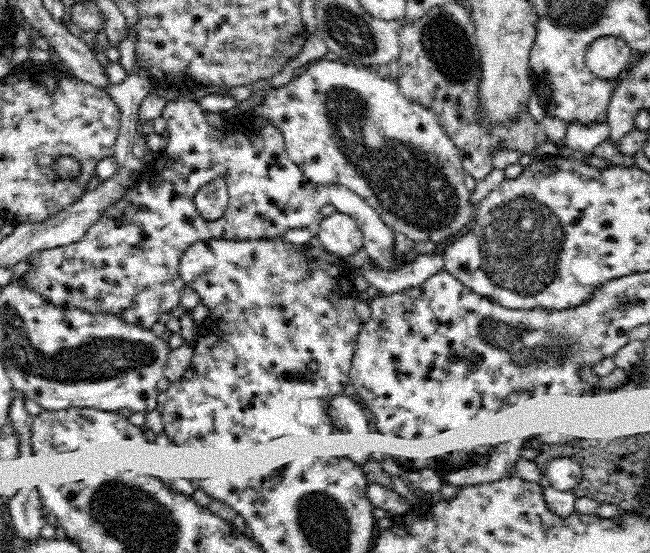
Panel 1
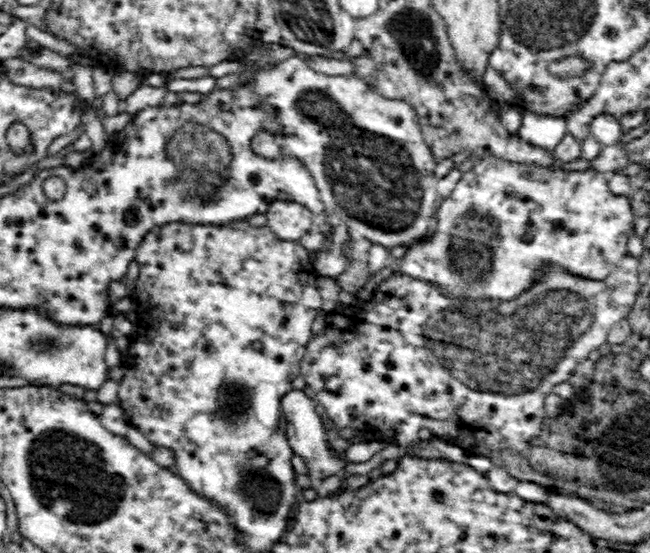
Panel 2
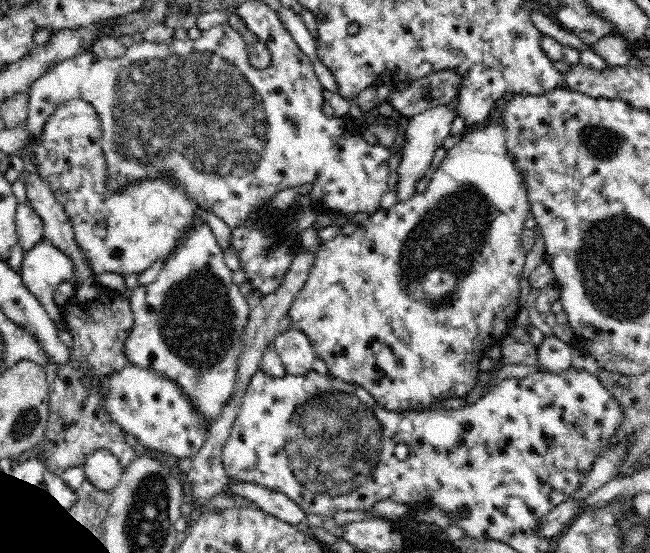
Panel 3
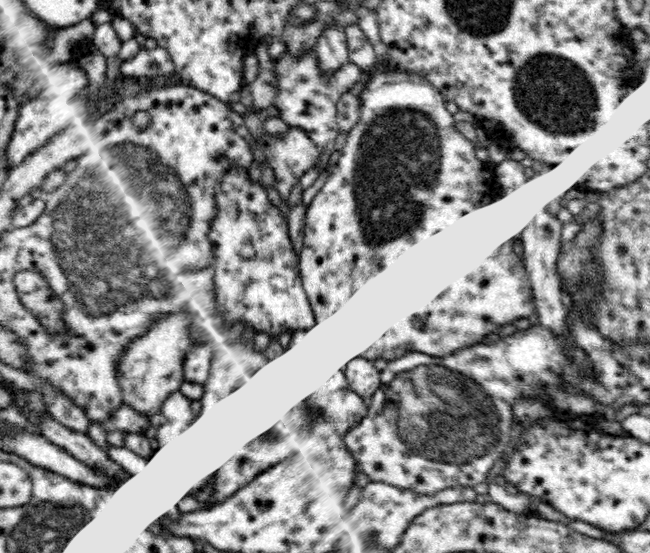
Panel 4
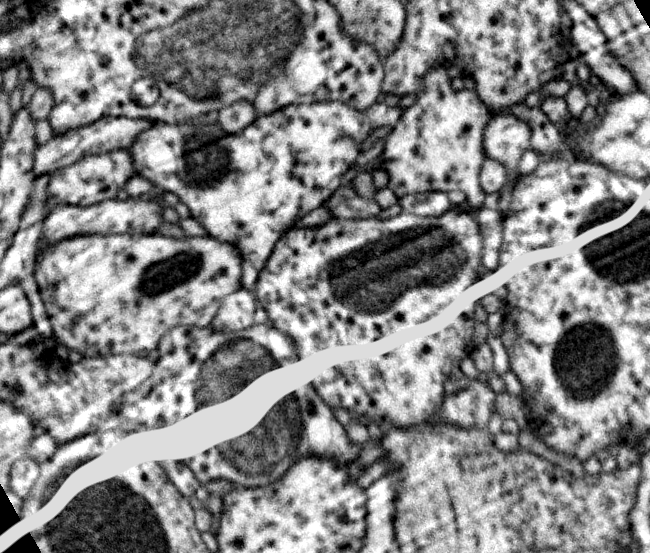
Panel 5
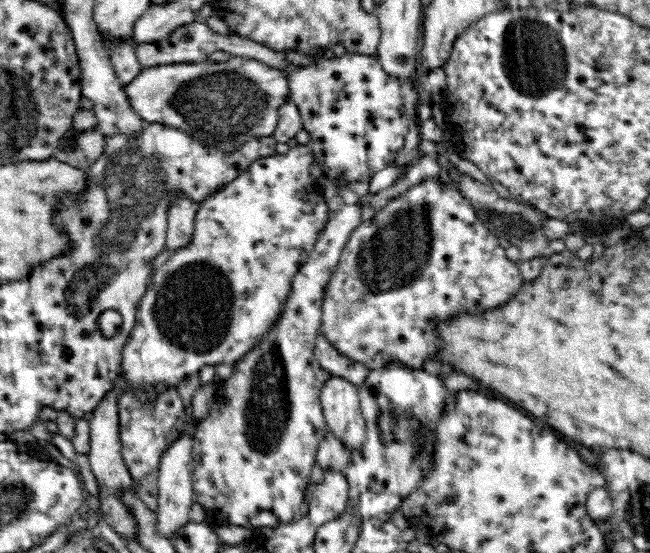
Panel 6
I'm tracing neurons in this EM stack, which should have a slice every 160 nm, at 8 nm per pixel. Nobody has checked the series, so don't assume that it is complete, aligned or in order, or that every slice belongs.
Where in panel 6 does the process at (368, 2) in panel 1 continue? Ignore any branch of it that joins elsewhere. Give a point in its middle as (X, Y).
(197, 544)

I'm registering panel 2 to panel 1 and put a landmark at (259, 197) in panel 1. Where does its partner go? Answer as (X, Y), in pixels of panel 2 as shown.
(216, 189)

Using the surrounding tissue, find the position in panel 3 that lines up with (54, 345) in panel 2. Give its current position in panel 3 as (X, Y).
(560, 384)

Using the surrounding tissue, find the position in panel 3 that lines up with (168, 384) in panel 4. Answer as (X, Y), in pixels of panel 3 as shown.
(122, 272)

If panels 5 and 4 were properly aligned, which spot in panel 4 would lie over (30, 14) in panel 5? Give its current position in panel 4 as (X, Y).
(0, 403)

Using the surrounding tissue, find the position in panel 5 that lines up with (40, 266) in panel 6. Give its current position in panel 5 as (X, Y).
(133, 7)

